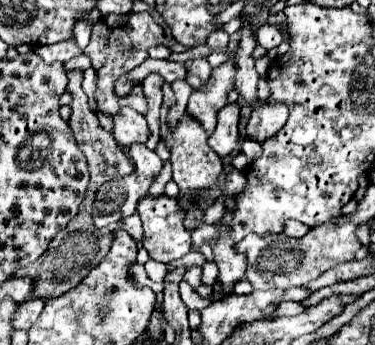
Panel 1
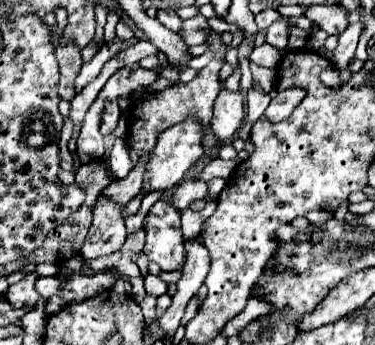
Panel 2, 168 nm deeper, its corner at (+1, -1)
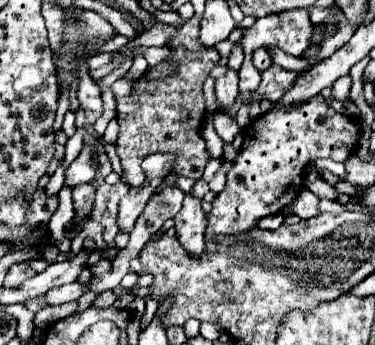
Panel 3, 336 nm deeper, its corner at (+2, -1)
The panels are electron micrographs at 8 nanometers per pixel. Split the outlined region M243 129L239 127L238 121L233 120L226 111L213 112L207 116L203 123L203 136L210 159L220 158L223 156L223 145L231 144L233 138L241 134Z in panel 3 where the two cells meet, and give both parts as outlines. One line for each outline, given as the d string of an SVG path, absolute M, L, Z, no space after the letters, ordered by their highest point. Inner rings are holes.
M215 111L213 112L213 116L214 129L224 144L231 144L234 140L233 138L242 133L243 129L239 127L238 121L233 120L226 111Z
M209 115L203 123L203 130L201 130L207 150L210 154L210 159L220 158L223 156L223 145L224 142L214 129L214 116Z

